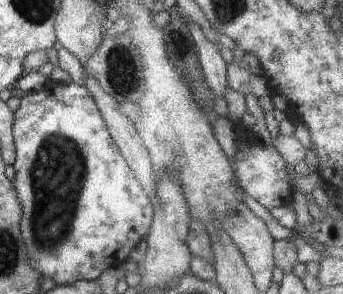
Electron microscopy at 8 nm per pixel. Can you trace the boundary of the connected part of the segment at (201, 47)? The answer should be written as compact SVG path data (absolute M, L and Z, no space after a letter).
M187 24L196 46L198 61L204 72L205 80L216 96L224 96L228 89L226 62L221 58L220 50L207 40L198 25Z

